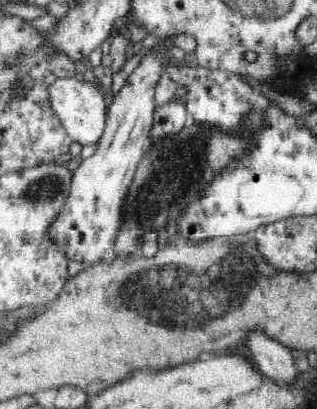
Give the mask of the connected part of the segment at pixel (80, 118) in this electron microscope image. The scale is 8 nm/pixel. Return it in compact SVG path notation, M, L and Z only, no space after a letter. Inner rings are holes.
M80 74L55 78L47 86L48 99L52 109L65 127L68 136L84 145L95 144L103 134L106 123L105 96L101 94L97 84L88 82Z

